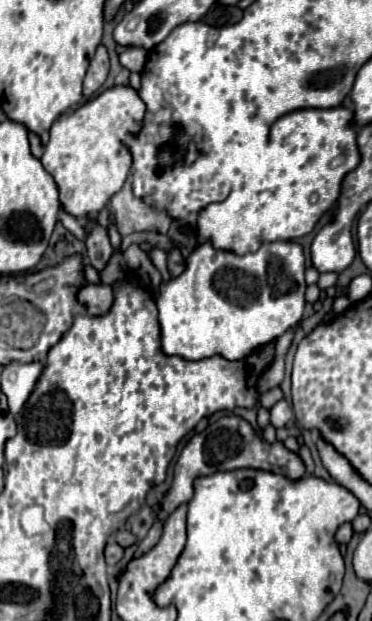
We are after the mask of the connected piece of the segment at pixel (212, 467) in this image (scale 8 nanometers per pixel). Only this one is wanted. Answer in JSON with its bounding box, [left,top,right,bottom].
[136,414,306,554]

